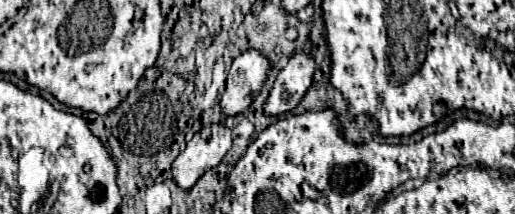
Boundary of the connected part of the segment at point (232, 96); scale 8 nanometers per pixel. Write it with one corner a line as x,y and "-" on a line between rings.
250,48
234,58
232,68
226,78
226,92
222,96
224,114
246,112
252,100
258,96
266,82
270,70
270,60
256,48

